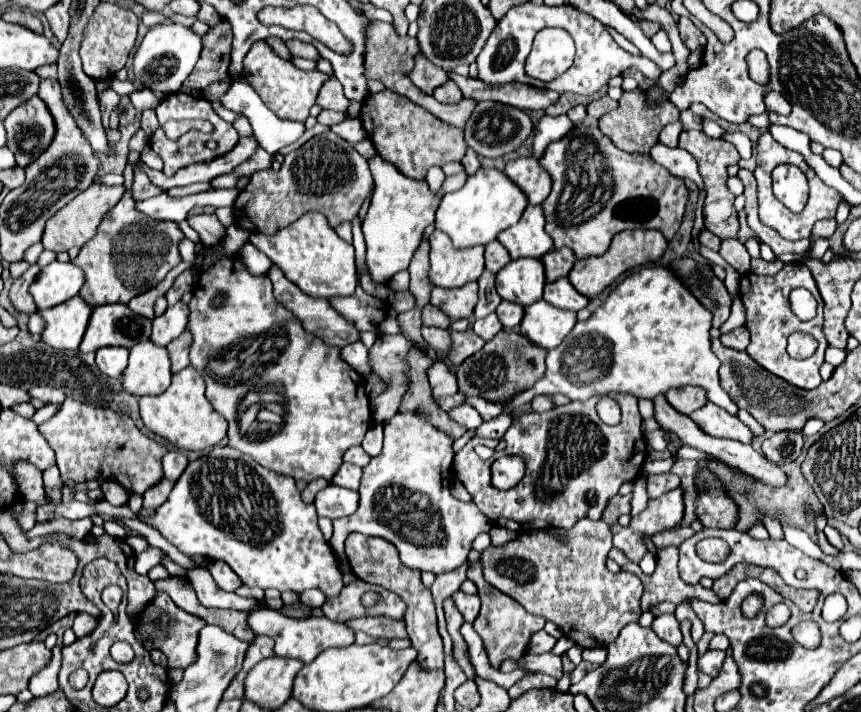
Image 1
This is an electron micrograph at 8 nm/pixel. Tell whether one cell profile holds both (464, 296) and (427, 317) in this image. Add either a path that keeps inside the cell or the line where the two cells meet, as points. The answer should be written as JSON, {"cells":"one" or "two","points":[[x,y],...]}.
{"cells":"two","points":[[430,303],[432,304],[432,306],[439,308],[444,314],[447,314],[450,317],[450,320],[453,321]]}

